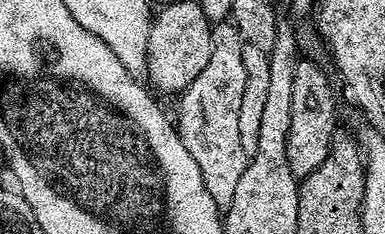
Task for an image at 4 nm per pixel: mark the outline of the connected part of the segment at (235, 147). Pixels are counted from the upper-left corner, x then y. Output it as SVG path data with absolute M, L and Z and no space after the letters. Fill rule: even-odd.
M231 20L213 24L211 28L212 50L210 51L210 59L207 60L206 67L199 72L198 77L179 94L178 100L180 100L180 110L177 111L176 117L174 113L174 124L176 132L179 133L182 143L186 147L186 151L190 151L191 158L193 158L194 163L198 165L198 171L201 172L202 183L206 185L206 191L209 192L209 202L211 202L215 208L224 211L227 210L230 199L234 199L234 187L238 187L238 179L242 179L242 171L248 166L248 159L250 156L242 147L242 139L238 136L238 106L242 104L242 90L246 87L246 69L242 67L242 51L244 50L245 42L241 41L240 32L236 30L236 27L232 24Z

